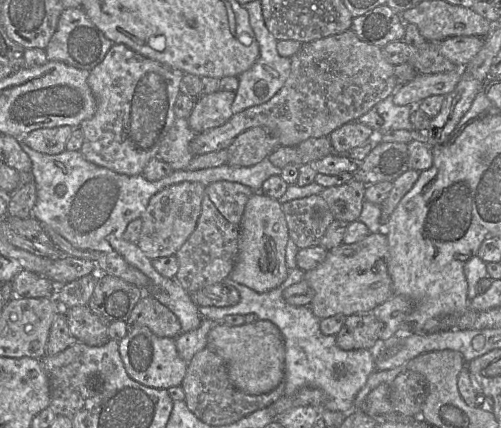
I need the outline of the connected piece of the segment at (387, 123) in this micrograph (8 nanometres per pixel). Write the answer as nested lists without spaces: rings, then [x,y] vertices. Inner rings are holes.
[[[392,96],[380,101],[376,105],[376,110],[383,119],[383,124],[378,130],[374,131],[375,141],[379,141],[383,135],[394,130],[413,130],[414,127],[410,121],[413,107],[415,106],[396,105],[392,100]]]

